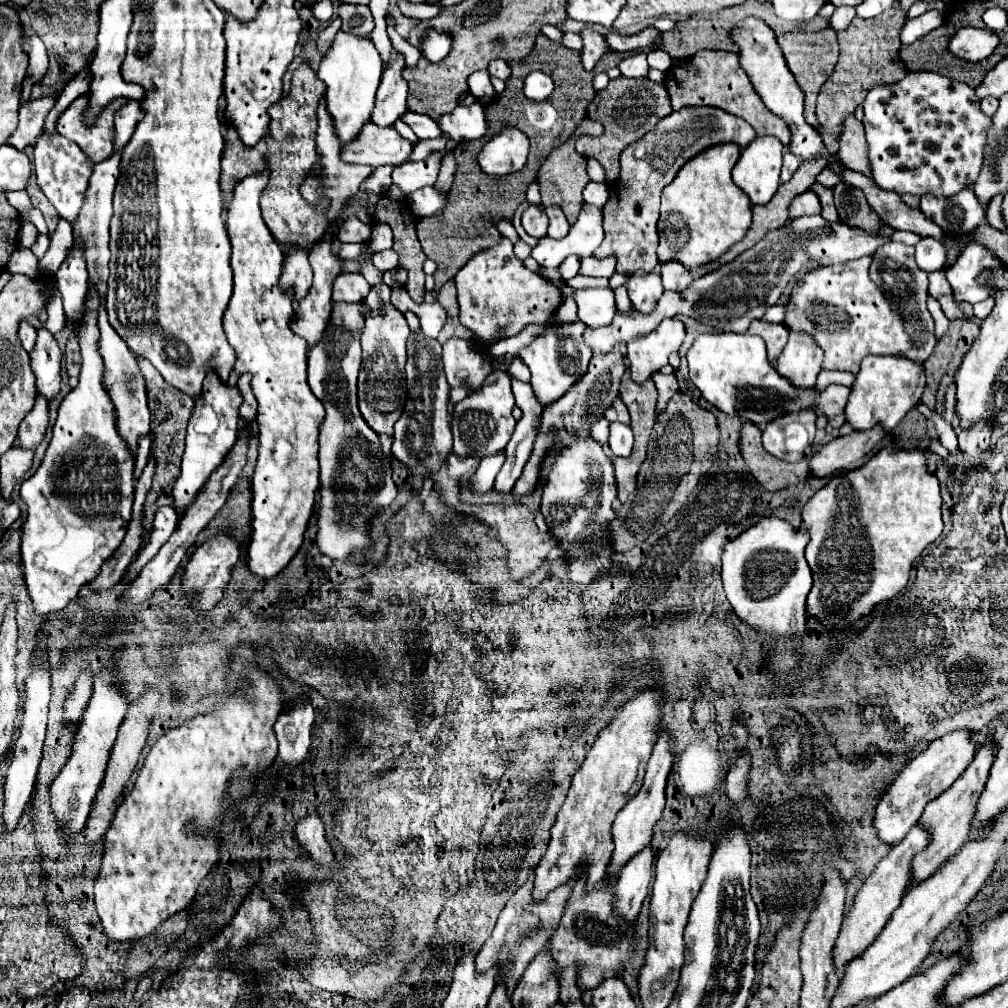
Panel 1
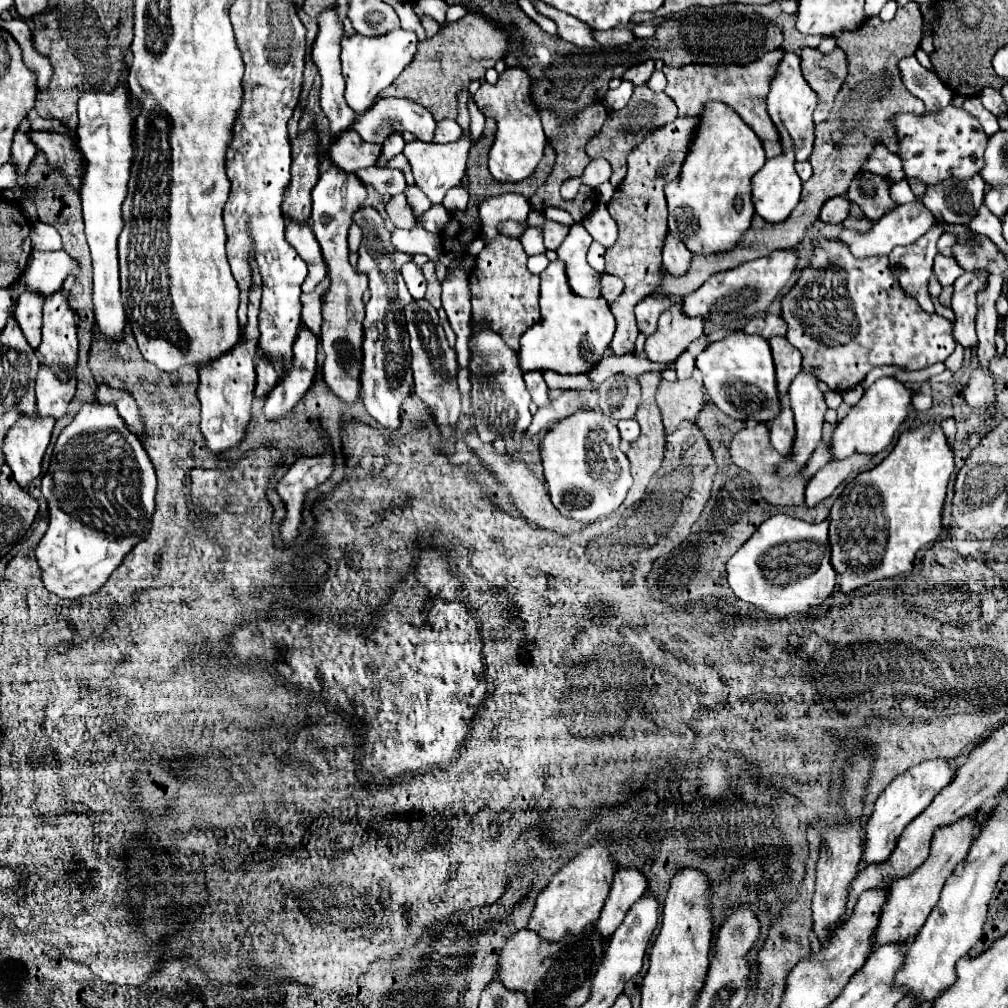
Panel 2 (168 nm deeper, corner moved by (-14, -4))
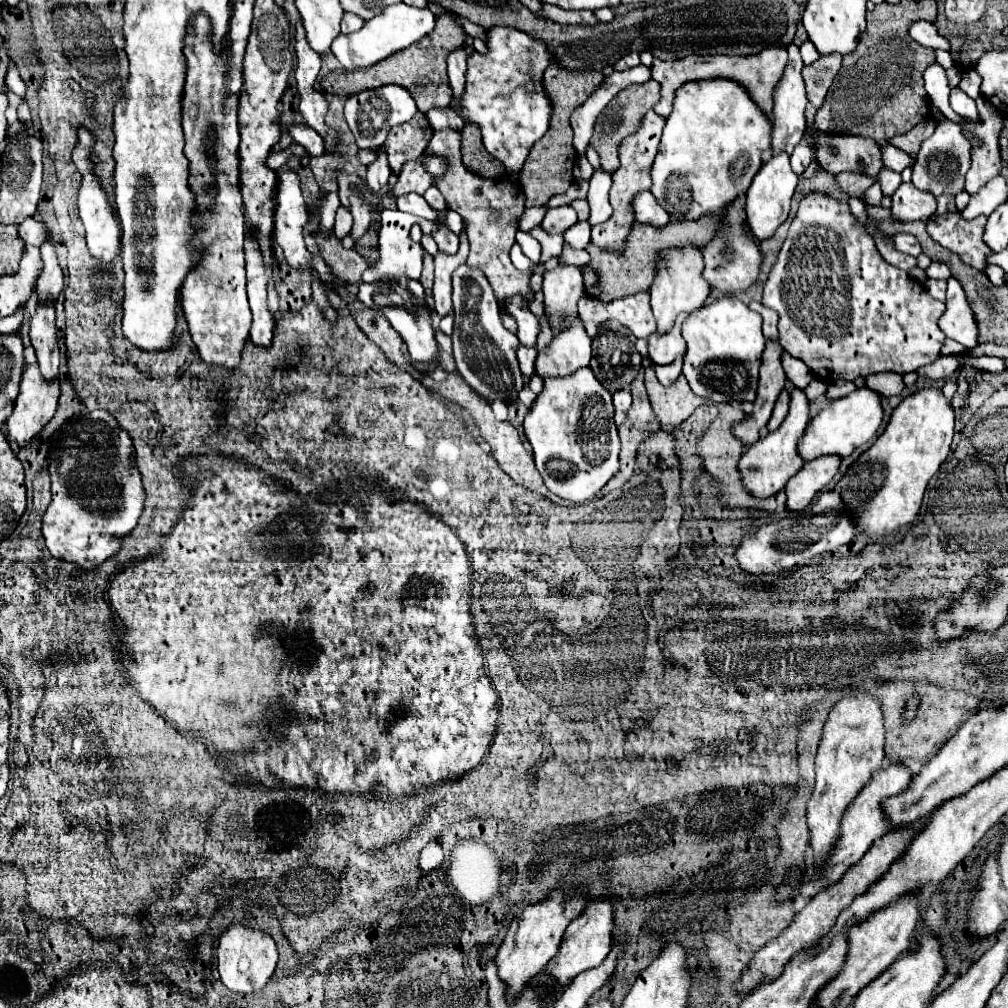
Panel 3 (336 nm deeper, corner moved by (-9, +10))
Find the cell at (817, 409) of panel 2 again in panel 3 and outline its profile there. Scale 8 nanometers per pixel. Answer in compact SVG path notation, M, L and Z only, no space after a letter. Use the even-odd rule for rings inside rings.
M792 390L792 400L790 400L790 412L786 416L786 420L782 422L782 426L774 432L770 432L766 438L760 438L754 446L748 446L738 462L738 472L740 472L740 480L746 488L748 494L756 496L756 498L768 498L778 494L786 482L804 466L802 458L798 458L796 452L796 442L798 438L804 434L806 426L810 422L810 414L808 414L808 400L804 396L802 390Z

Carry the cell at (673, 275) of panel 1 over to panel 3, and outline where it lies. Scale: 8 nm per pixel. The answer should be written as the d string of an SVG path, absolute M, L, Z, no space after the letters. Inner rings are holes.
M648 190L634 196L632 208L634 208L636 222L644 222L644 224L652 224L652 226L664 226L670 220L668 212L656 202L656 198Z

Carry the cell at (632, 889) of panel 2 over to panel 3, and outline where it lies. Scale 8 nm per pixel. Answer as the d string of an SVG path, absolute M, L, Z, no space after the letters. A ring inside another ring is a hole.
M598 898L598 900L590 902L590 906L566 928L558 954L548 962L548 966L544 970L544 974L554 980L556 988L566 988L580 972L596 968L604 962L604 958L610 952L610 934L614 928L612 918L614 918L612 902L608 902L606 898Z

